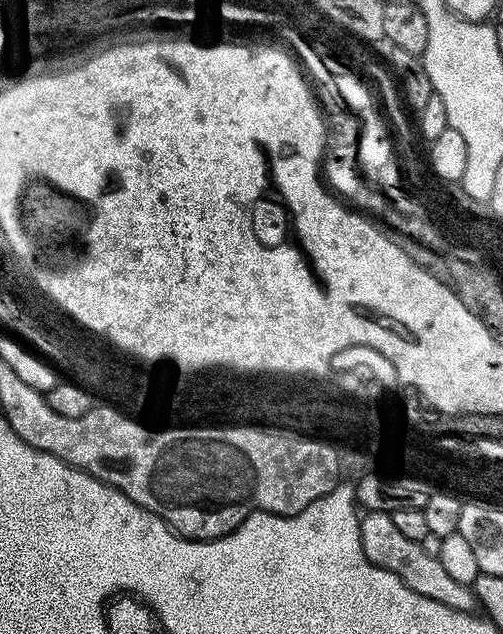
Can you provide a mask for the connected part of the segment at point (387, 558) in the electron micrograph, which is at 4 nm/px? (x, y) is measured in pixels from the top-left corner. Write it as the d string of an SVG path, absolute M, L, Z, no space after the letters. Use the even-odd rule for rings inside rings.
M365 511L360 518L360 537L366 558L370 558L374 566L382 570L390 570L390 574L406 582L406 586L410 586L414 594L422 594L422 598L442 602L442 606L450 606L459 612L472 612L477 607L476 595L472 593L471 587L450 578L450 574L442 567L439 558L427 555L422 550L420 542L406 538L394 526L389 513Z

